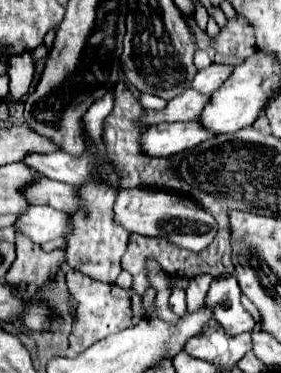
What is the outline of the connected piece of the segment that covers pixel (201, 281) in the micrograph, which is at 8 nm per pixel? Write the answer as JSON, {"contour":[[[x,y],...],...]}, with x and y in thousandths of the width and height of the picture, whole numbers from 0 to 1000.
{"contour":[[[694,740],[673,756],[673,772],[665,772],[665,842],[687,842],[722,820],[722,799],[744,777],[751,751],[758,751],[751,740]]]}

